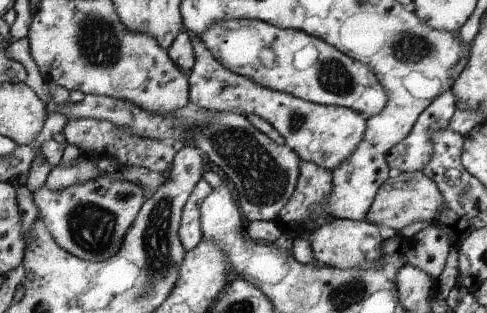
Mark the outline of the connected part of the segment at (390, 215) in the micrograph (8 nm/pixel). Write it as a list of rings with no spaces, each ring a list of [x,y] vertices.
[[[422,172],[394,173],[377,190],[366,220],[376,227],[392,228],[399,232],[413,222],[430,224],[437,215],[437,210],[441,208],[441,202],[443,196],[439,194],[437,185]]]

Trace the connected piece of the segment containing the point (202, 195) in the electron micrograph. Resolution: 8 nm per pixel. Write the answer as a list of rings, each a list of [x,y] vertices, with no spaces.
[[[204,179],[197,184],[188,203],[183,206],[183,216],[180,228],[180,238],[187,251],[193,250],[203,238],[203,228],[201,226],[201,206],[203,201],[211,196],[213,188]]]

